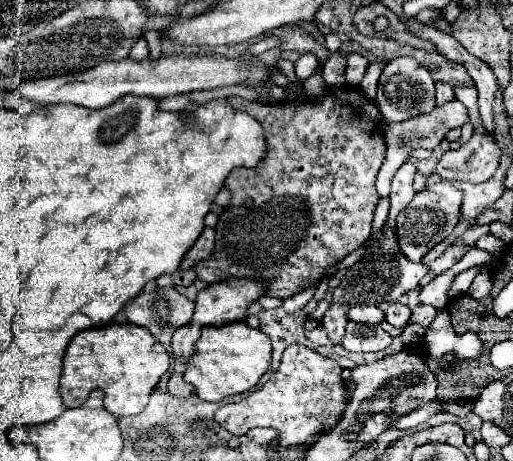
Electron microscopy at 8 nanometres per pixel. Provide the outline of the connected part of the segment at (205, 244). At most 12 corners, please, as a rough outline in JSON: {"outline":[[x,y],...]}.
{"outline":[[204,227],[184,255],[180,269],[190,269],[214,249],[214,229]]}

